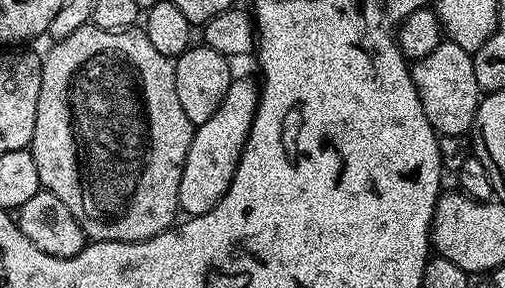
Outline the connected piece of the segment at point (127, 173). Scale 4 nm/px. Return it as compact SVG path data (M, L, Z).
M88 24L77 28L73 36L65 36L54 43L48 54L42 55L41 96L37 96L37 120L33 124L33 136L29 147L33 156L33 164L37 164L39 185L47 190L81 224L84 235L92 242L144 242L176 225L179 209L179 193L181 192L181 172L185 168L185 156L189 156L189 144L195 135L189 116L181 109L181 100L177 100L177 80L175 79L175 63L170 58L161 56L153 44L149 44L149 36L142 29L106 30Z

